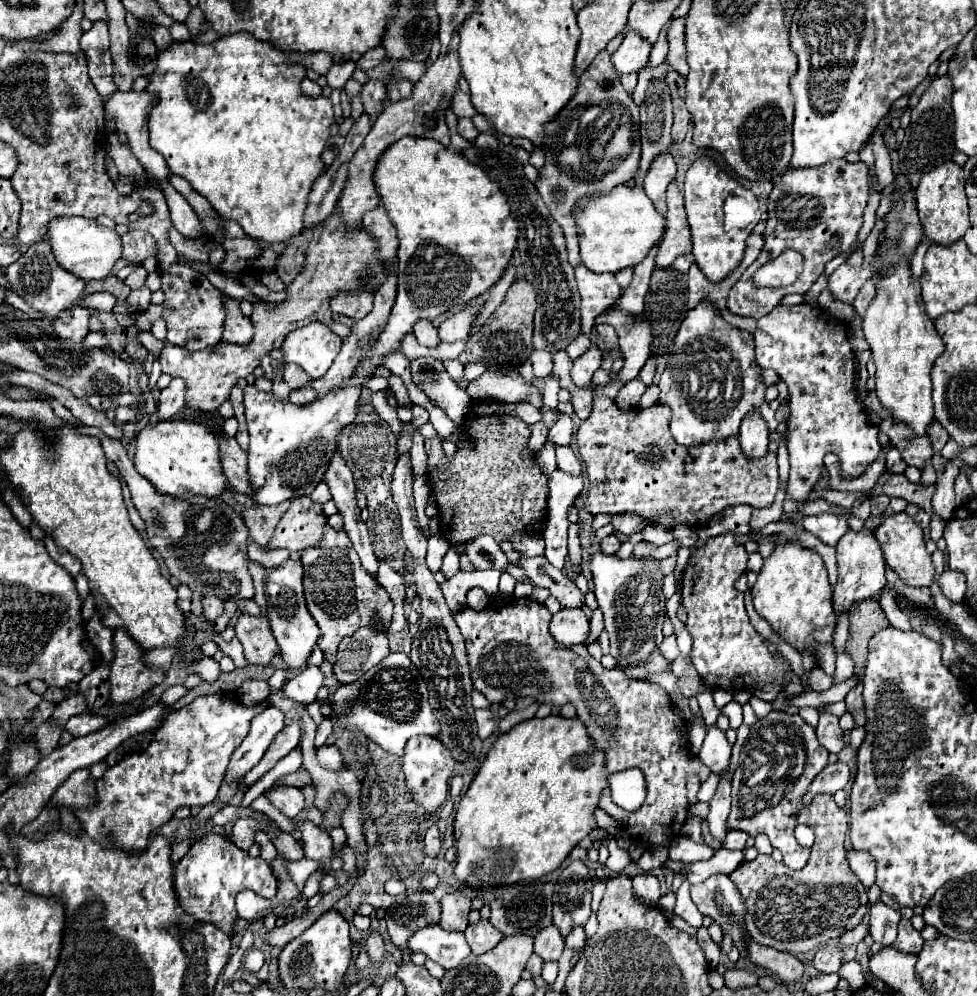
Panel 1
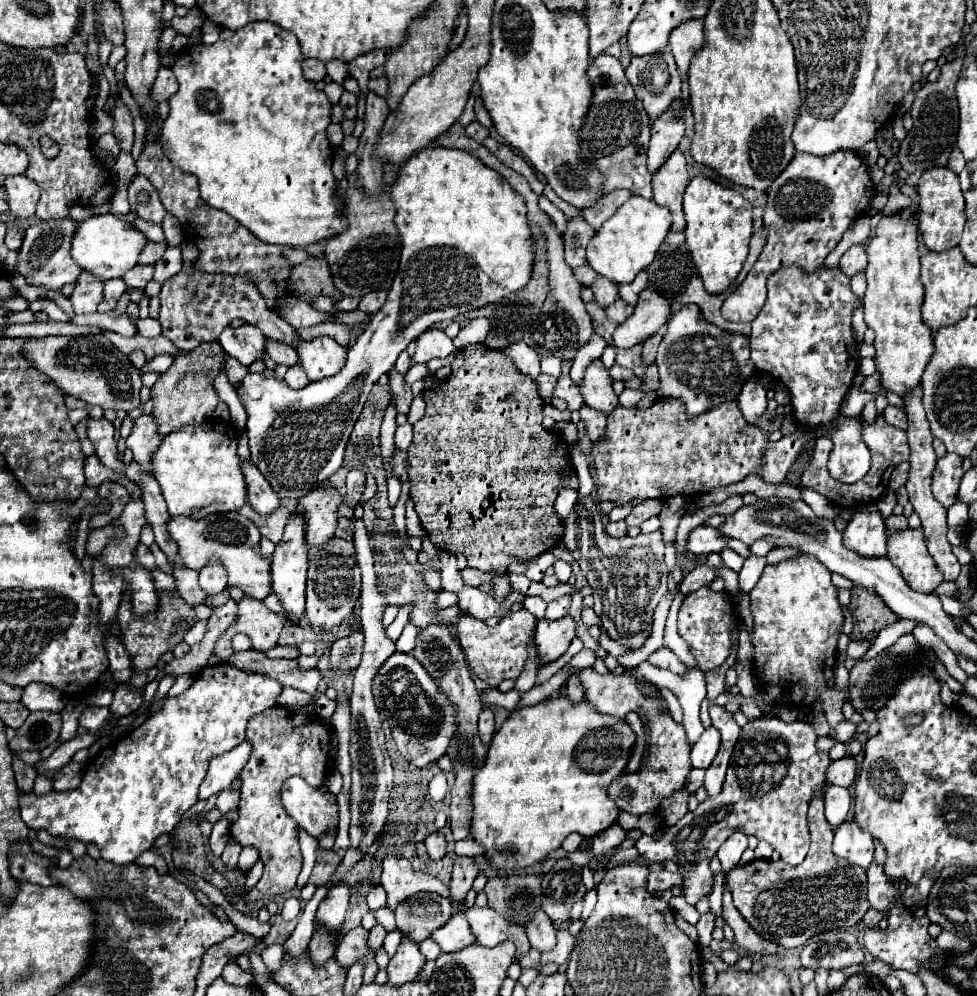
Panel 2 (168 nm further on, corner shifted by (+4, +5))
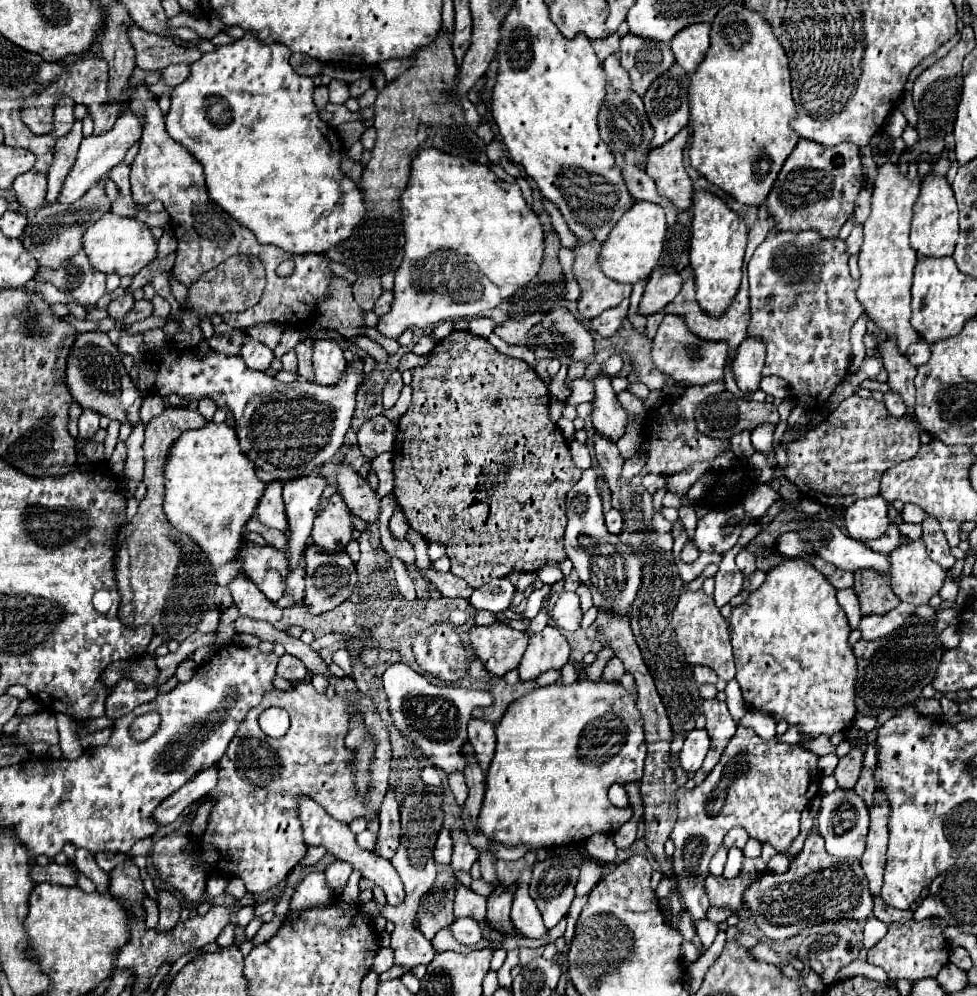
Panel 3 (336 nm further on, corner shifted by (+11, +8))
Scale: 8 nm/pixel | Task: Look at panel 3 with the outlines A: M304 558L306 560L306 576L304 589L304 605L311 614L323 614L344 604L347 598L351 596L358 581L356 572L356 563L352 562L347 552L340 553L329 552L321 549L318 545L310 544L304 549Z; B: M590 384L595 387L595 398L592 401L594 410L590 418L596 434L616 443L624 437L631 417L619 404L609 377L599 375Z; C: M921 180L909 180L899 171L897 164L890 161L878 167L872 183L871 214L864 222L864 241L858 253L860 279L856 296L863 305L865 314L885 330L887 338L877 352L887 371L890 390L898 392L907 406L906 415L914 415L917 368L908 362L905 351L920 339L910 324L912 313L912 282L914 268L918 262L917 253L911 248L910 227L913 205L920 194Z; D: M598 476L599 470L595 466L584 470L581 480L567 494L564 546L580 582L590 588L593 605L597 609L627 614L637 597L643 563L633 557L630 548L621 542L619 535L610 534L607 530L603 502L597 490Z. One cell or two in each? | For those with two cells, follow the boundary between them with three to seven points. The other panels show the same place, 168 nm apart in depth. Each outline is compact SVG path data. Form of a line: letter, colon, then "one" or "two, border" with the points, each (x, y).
A: one
B: one
C: two, border (887, 337), (891, 336), (895, 340), (898, 349), (904, 355)
D: one

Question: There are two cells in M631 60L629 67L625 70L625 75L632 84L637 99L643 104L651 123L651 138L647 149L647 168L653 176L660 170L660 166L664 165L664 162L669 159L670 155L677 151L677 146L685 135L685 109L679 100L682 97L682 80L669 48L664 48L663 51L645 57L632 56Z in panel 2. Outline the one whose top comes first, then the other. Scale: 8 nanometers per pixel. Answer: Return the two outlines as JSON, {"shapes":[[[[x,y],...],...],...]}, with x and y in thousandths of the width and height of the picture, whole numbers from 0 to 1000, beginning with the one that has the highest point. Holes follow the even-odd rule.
{"shapes":[[[[680,48],[679,51],[667,53],[660,57],[647,56],[646,60],[644,67],[640,70],[641,78],[647,84],[652,99],[658,104],[665,123],[669,124],[669,121],[683,111],[692,98],[698,97],[697,75],[695,75],[690,56],[685,51],[685,48]]],[[[692,98],[683,111],[666,124],[666,139],[662,150],[662,169],[668,177],[690,154],[701,136],[701,109],[695,98]]]]}

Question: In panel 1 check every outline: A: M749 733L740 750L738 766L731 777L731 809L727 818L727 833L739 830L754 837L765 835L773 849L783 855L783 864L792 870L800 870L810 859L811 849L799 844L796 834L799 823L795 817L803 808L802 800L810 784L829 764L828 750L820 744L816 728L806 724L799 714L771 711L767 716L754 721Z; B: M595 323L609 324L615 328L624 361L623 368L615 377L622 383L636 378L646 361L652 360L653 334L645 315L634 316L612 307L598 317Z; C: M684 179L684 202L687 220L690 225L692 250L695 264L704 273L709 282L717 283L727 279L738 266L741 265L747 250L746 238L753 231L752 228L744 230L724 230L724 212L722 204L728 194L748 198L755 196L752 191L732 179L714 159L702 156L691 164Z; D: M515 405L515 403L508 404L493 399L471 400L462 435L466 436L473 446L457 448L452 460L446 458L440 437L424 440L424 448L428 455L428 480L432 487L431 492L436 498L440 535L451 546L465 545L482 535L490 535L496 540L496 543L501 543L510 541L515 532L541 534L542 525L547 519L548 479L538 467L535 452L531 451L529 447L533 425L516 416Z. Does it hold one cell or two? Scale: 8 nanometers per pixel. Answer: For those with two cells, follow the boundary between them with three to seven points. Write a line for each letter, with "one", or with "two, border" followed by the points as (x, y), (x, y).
A: one
B: one
C: one
D: one

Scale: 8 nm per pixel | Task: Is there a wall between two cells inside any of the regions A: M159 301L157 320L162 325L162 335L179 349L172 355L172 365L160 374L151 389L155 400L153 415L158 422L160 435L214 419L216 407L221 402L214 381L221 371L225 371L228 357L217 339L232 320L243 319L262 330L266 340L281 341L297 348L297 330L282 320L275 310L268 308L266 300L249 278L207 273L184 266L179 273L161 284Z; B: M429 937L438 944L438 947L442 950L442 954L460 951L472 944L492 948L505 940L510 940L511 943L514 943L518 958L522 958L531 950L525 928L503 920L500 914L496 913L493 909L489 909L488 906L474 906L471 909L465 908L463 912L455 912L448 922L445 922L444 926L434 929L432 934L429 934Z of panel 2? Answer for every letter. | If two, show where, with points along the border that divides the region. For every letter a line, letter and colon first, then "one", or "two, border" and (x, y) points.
A: two, border (216, 341), (204, 342), (191, 350), (179, 350)
B: two, border (463, 912), (463, 917), (468, 923), (468, 928), (475, 943)

